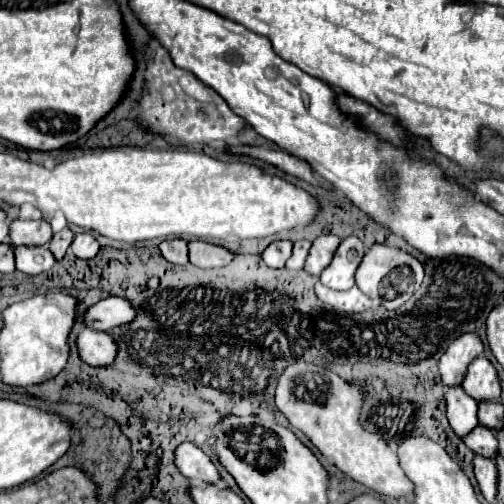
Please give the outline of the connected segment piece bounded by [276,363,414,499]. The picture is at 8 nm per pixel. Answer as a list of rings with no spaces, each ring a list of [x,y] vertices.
[[[294,363],[286,367],[276,387],[278,409],[296,429],[310,437],[310,441],[324,457],[332,457],[340,471],[344,471],[354,481],[366,485],[370,491],[388,495],[392,499],[412,495],[412,481],[406,479],[398,463],[398,455],[386,445],[386,441],[378,433],[372,433],[358,423],[362,399],[364,395],[358,385],[350,385],[342,381],[336,373],[312,363]]]

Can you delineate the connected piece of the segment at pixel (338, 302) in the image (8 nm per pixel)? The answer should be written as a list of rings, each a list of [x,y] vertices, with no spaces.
[[[322,283],[316,285],[316,295],[322,303],[330,305],[336,311],[346,311],[346,313],[362,313],[372,307],[372,301],[368,295],[364,295],[358,287],[352,287],[348,291],[334,291],[324,287]]]

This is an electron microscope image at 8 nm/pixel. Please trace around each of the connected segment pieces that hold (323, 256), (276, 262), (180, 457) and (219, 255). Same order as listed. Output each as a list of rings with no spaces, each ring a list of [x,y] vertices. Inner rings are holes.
[[[320,235],[310,249],[310,255],[306,259],[306,271],[312,275],[320,275],[332,261],[332,255],[336,253],[336,247],[340,245],[340,237],[336,235]]]
[[[274,241],[268,245],[268,249],[262,253],[262,259],[272,269],[282,269],[286,261],[292,255],[292,243],[290,241]]]
[[[182,443],[176,449],[176,465],[182,471],[182,475],[186,475],[194,485],[196,483],[200,485],[218,483],[222,479],[212,459],[202,449],[198,449],[194,443]]]
[[[190,241],[188,251],[190,251],[190,263],[196,267],[202,267],[202,269],[222,267],[222,265],[230,263],[234,257],[228,249],[218,247],[218,245],[210,245],[204,241]]]

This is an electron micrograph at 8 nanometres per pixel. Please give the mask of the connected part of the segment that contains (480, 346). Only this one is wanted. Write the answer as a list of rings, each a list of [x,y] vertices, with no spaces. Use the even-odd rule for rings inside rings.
[[[464,333],[456,337],[446,353],[440,357],[440,375],[444,385],[460,385],[466,373],[466,367],[474,357],[484,351],[484,343],[478,333]]]

